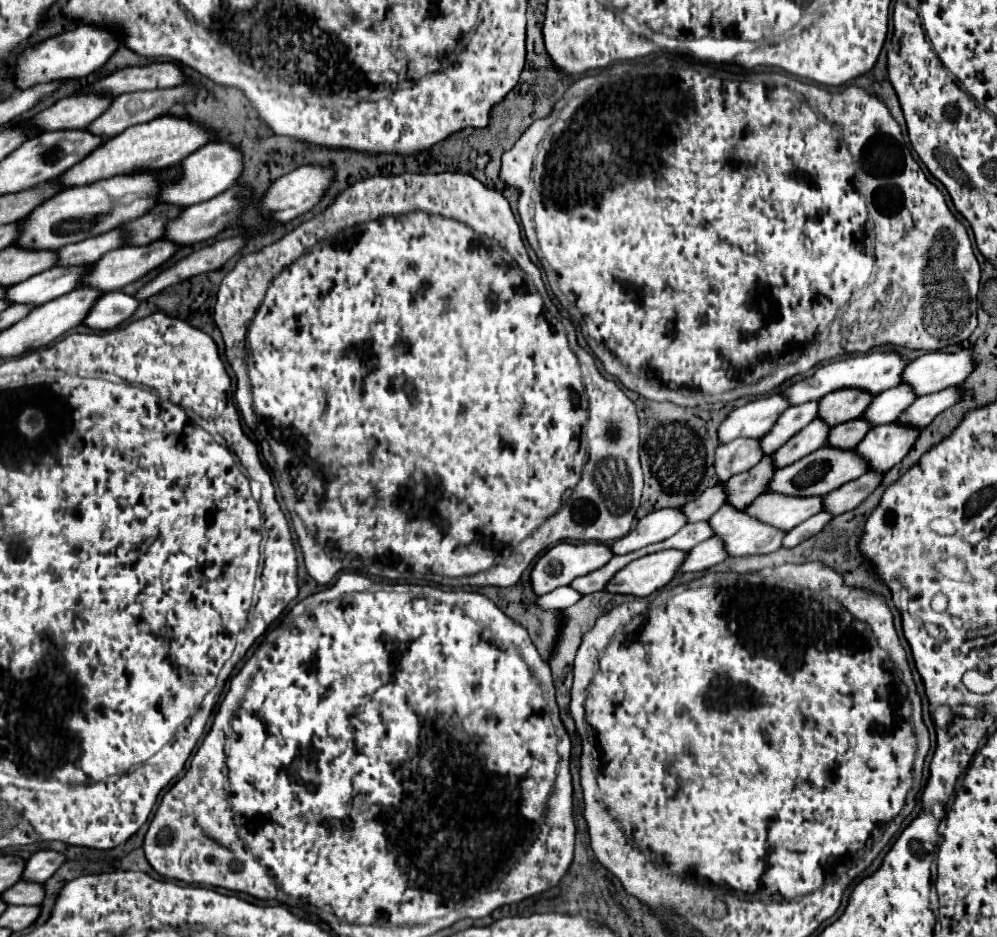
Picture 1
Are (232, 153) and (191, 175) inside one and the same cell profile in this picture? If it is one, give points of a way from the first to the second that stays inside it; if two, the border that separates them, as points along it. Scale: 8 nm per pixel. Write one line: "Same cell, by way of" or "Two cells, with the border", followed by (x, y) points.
Same cell, by way of (213, 171)

